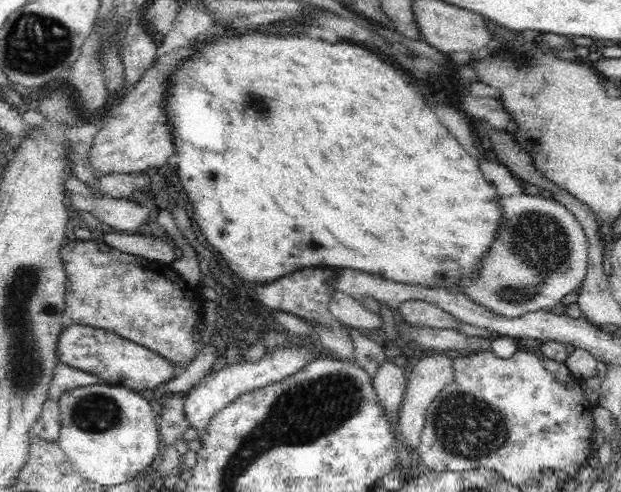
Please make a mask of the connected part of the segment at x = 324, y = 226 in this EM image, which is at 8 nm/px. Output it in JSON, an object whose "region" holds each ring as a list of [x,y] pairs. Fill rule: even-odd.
{"region":[[[300,34],[288,35],[288,37],[278,37],[278,35],[244,35],[244,37],[234,37],[230,39],[228,37],[220,37],[216,43],[210,43],[208,47],[202,49],[200,55],[192,57],[190,61],[186,61],[182,65],[182,69],[174,75],[172,79],[172,87],[167,92],[168,103],[168,119],[170,119],[170,126],[172,127],[171,135],[174,135],[174,143],[176,145],[176,153],[180,155],[180,163],[178,163],[178,177],[180,177],[180,183],[184,187],[184,191],[188,193],[188,203],[196,209],[192,209],[192,219],[196,221],[198,229],[204,233],[206,241],[216,249],[216,253],[222,255],[222,259],[226,261],[228,269],[230,271],[236,271],[236,275],[248,283],[268,283],[268,281],[274,281],[282,275],[291,274],[292,271],[298,271],[304,267],[325,267],[331,268],[352,268],[354,270],[360,270],[368,274],[376,275],[384,279],[392,280],[396,283],[405,283],[410,285],[420,285],[428,288],[456,288],[460,291],[459,283],[462,280],[472,280],[479,278],[480,263],[483,259],[476,261],[476,255],[480,255],[480,251],[484,251],[484,247],[488,247],[488,239],[492,239],[492,231],[497,231],[503,215],[496,215],[496,199],[498,199],[496,186],[487,181],[486,176],[479,168],[479,164],[484,156],[474,157],[470,155],[461,145],[460,142],[448,132],[438,117],[435,115],[434,108],[429,106],[426,101],[423,100],[422,95],[416,94],[416,91],[412,91],[410,83],[398,73],[394,67],[388,66],[380,59],[380,55],[370,53],[368,49],[361,44],[355,44],[347,41],[342,41],[338,45],[330,45],[324,40],[308,39],[308,37],[300,37]],[[186,87],[190,91],[206,91],[210,93],[210,105],[216,107],[218,111],[226,111],[228,115],[228,123],[224,127],[224,151],[220,153],[214,153],[214,151],[206,151],[206,149],[198,149],[198,143],[194,145],[192,141],[190,143],[184,143],[184,91]]]}

